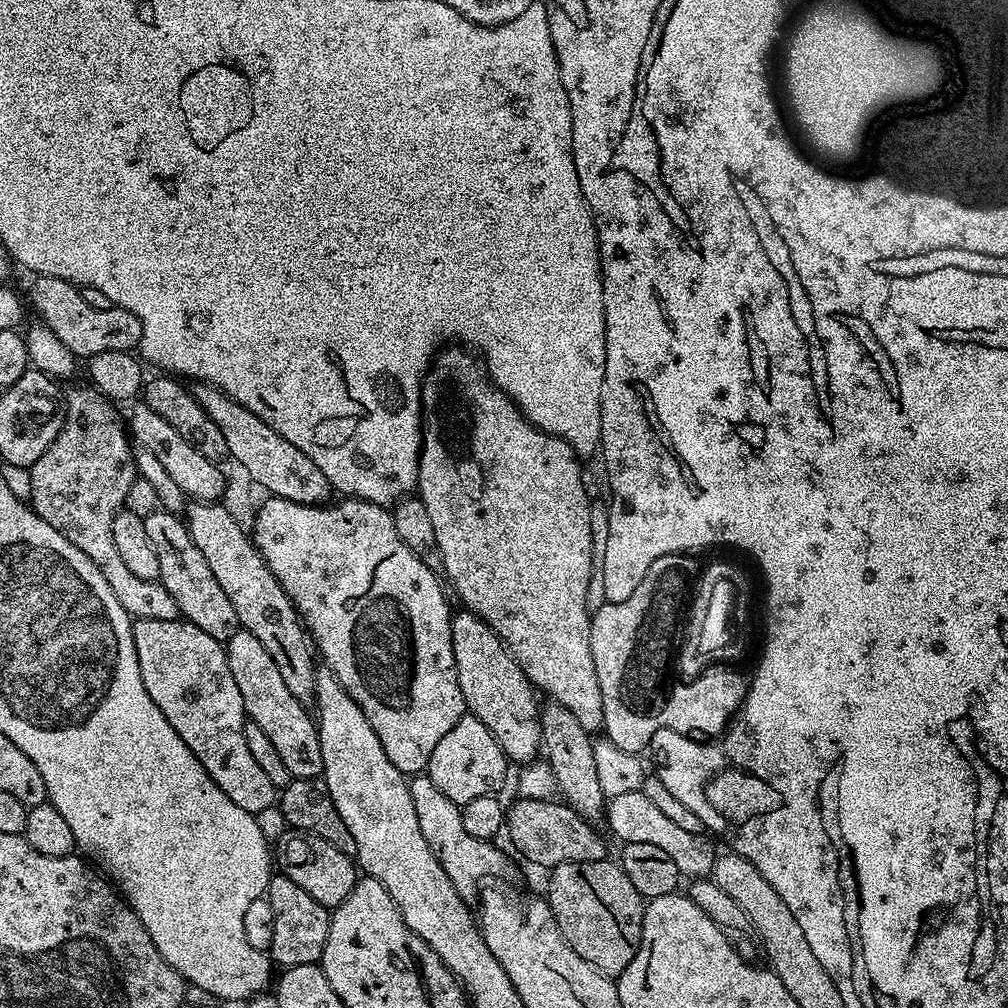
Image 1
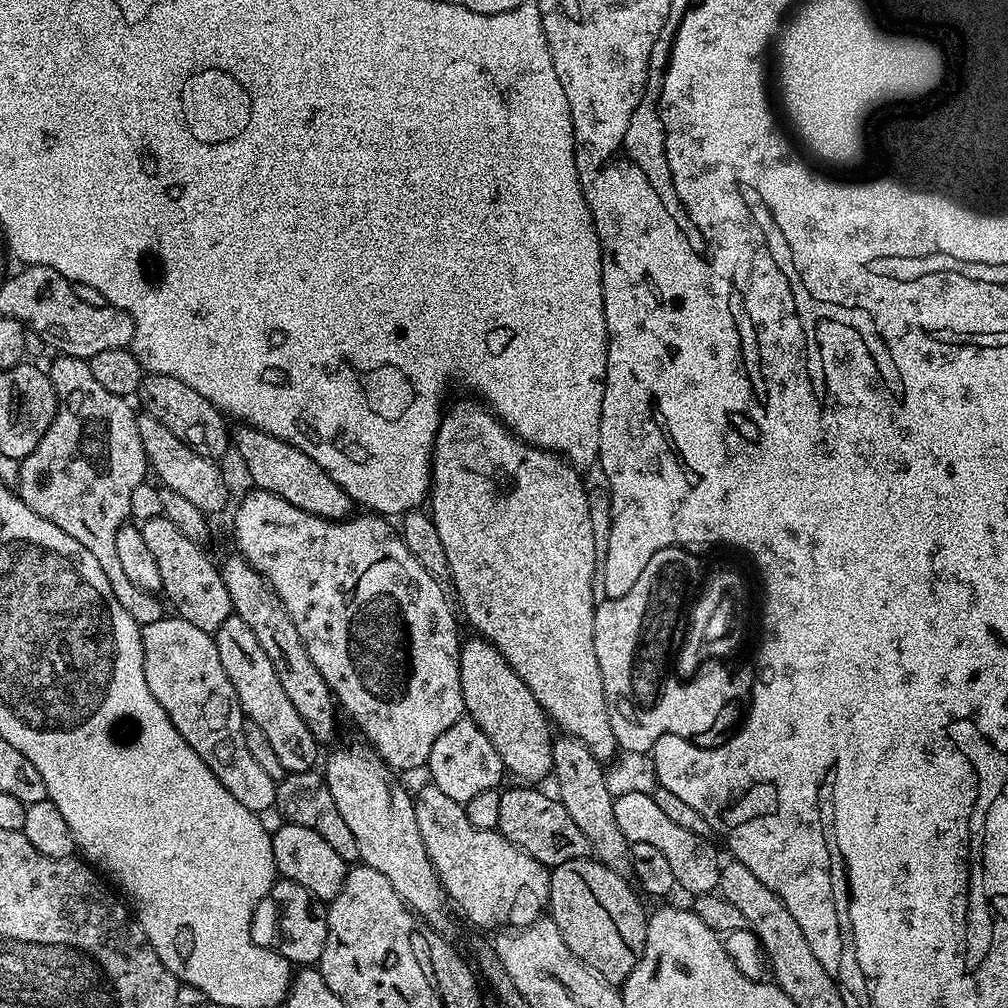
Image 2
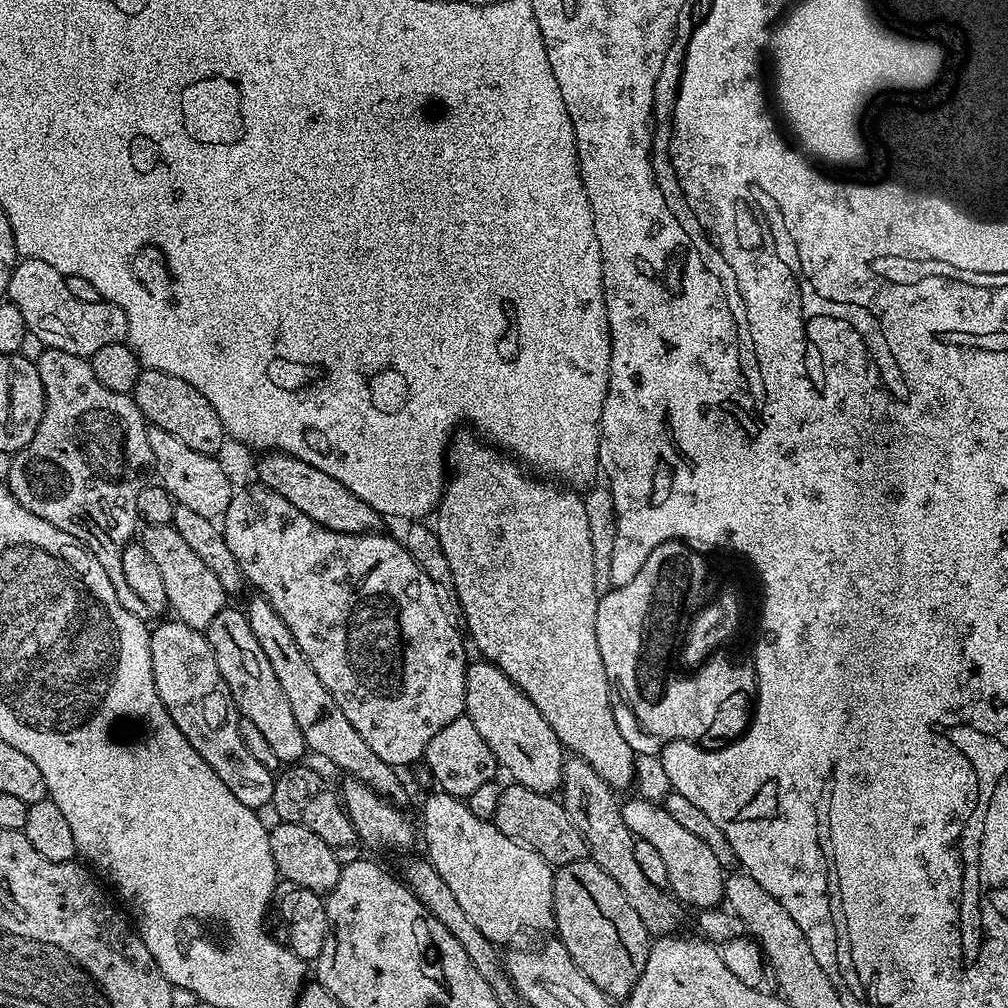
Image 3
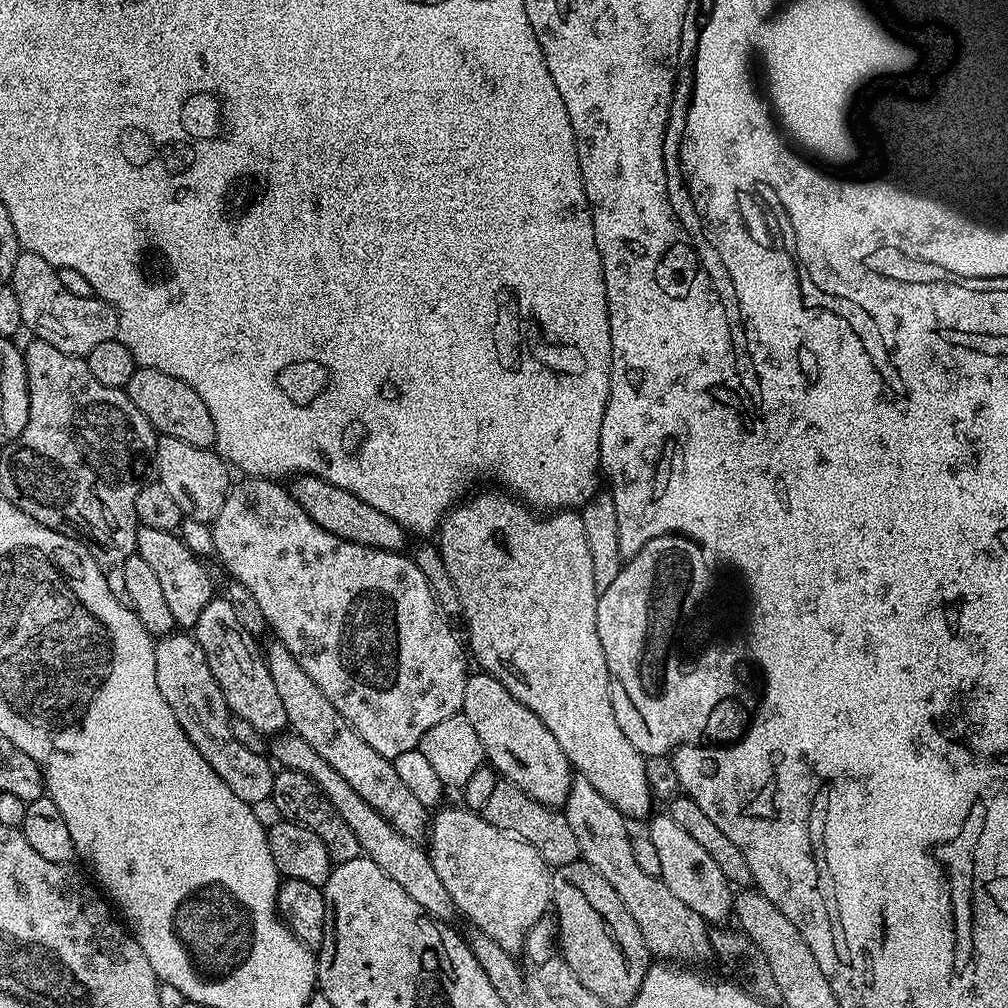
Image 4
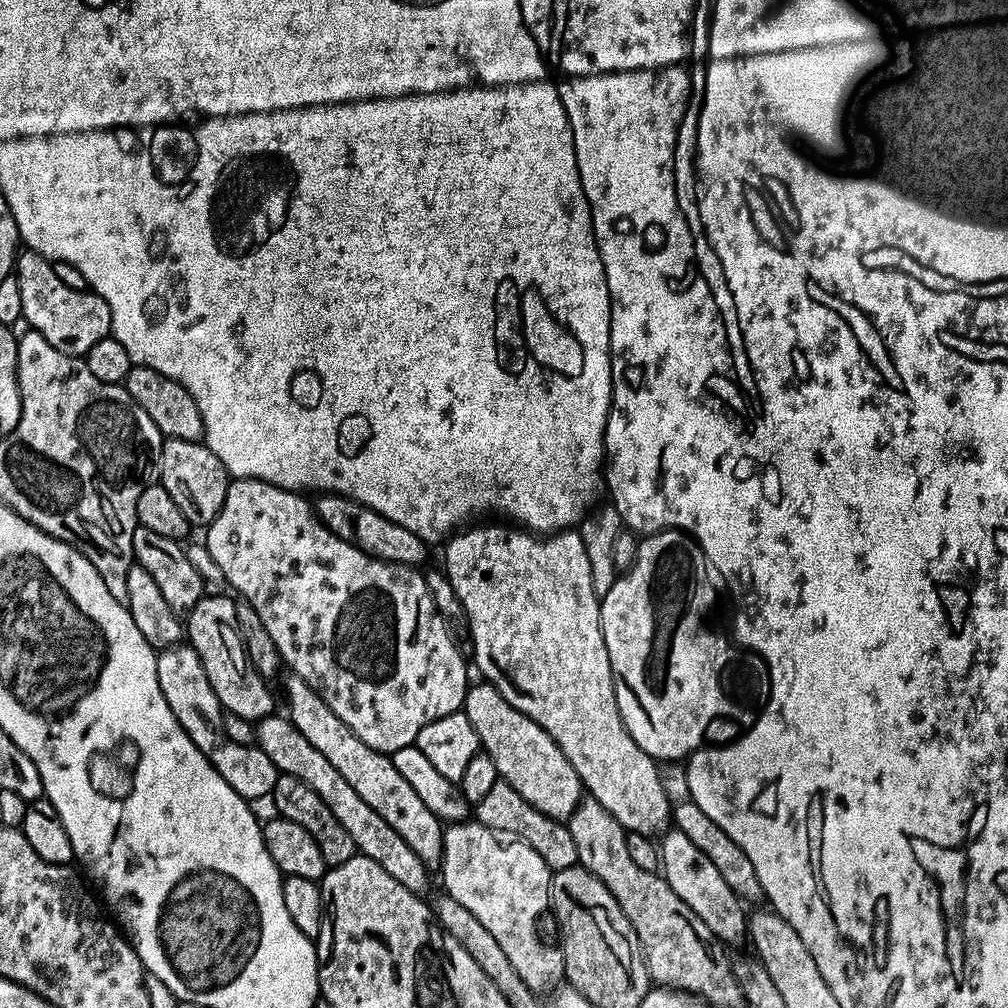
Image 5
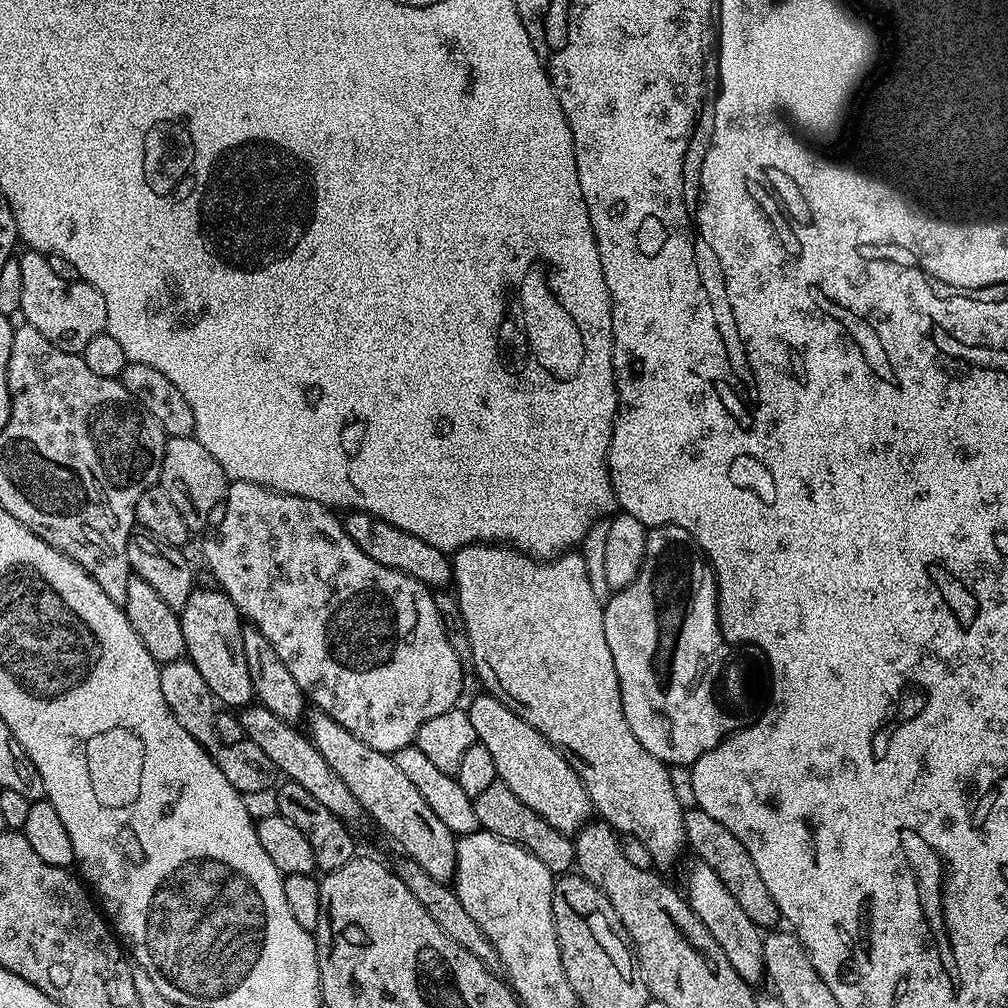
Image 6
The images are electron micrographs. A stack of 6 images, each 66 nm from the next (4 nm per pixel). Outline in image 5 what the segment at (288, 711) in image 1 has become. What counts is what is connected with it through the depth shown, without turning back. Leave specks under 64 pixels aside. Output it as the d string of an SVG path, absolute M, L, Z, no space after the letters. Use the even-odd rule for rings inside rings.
M206 594L194 606L194 610L186 617L186 640L191 648L197 652L201 659L202 670L206 670L210 687L217 695L218 702L224 712L238 714L238 718L257 722L273 715L276 700L268 689L269 681L258 674L258 670L250 662L250 658L244 649L244 639L238 634L238 622L236 621L236 600L231 595L212 596Z

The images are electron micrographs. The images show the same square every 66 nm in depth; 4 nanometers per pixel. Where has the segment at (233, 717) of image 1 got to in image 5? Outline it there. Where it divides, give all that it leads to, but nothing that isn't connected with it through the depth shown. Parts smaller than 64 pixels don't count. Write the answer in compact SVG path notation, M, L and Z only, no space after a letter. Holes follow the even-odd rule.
M179 644L163 649L157 655L156 665L158 682L170 710L173 710L179 725L186 730L198 750L208 754L208 761L214 766L214 770L218 770L218 774L222 774L228 785L246 801L272 793L279 771L259 747L234 744L225 734L223 708L210 687L206 670L202 670L201 659L191 645Z

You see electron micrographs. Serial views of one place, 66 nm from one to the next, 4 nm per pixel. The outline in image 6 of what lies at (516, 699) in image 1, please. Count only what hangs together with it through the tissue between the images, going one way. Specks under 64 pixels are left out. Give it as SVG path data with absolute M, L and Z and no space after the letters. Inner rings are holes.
M491 694L476 696L472 700L472 705L467 705L466 711L470 718L470 726L474 726L474 734L478 743L486 746L490 754L494 757L494 766L499 783L510 786L514 794L534 814L538 814L554 830L565 834L575 834L589 823L594 809L592 799L588 796L588 791L583 782L578 778L578 774L566 762L566 758L530 722L518 718L514 710L507 708L498 698Z

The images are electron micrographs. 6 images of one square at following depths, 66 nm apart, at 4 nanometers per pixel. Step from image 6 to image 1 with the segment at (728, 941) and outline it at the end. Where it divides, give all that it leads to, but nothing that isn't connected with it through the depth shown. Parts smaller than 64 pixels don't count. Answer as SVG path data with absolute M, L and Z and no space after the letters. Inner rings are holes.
M642 790L612 796L605 805L604 820L607 820L611 832L621 843L648 841L661 847L674 859L674 864L683 877L705 879L711 875L718 855L711 844L713 841L705 835L691 834L682 826L675 825Z

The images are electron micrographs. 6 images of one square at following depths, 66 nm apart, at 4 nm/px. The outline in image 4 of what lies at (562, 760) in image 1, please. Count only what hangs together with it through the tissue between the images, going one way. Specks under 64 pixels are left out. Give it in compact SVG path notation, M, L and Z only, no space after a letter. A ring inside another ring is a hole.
M583 778L573 779L570 794L562 805L570 830L578 837L580 859L586 861L622 898L626 910L642 930L649 953L664 962L696 962L713 955L710 928L706 921L672 894L660 876L646 874L634 862L633 833L628 832L629 821L602 794Z

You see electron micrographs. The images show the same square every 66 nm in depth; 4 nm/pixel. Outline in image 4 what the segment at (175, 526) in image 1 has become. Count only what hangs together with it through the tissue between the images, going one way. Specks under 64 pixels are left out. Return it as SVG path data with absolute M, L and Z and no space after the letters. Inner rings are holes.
M141 527L136 530L135 555L141 556L154 569L176 625L184 630L195 629L202 610L206 610L206 606L214 599L212 576L204 569L205 561L195 556L176 532Z

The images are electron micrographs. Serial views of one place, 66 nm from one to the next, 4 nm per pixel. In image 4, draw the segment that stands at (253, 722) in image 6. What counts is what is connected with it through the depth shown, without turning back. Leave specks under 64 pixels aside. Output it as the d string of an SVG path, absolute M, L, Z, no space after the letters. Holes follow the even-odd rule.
M295 734L279 735L271 741L270 754L274 760L276 758L281 763L283 769L288 768L306 774L319 786L319 789L326 794L326 798L329 798L330 804L350 826L350 830L354 831L361 851L379 866L380 870L394 879L394 882L397 882L418 906L422 906L427 915L445 922L453 921L457 917L456 904L450 898L450 894L446 893L446 886L443 885L441 878L435 873L431 855L425 849L423 851L417 841L406 839L400 831L394 830L368 802L363 801L355 793L350 782L334 770L305 739Z

